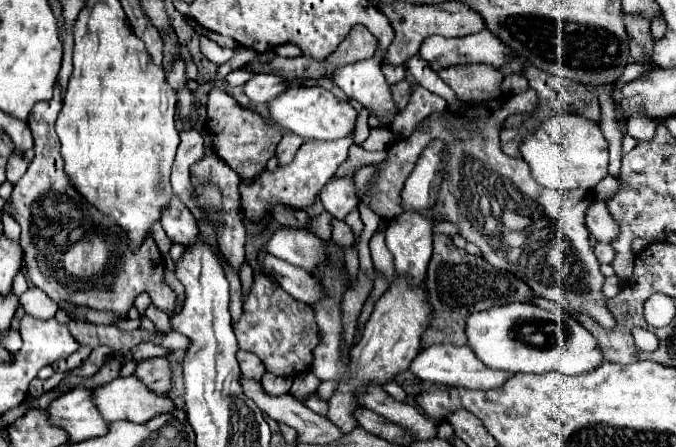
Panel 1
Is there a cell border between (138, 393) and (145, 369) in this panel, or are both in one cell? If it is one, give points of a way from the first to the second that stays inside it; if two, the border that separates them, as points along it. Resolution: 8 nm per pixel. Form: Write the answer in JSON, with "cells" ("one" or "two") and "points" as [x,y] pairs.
{"cells":"two","points":[[133,375],[138,380],[140,380],[140,382],[143,382],[150,390],[152,390],[152,392],[168,396]]}

